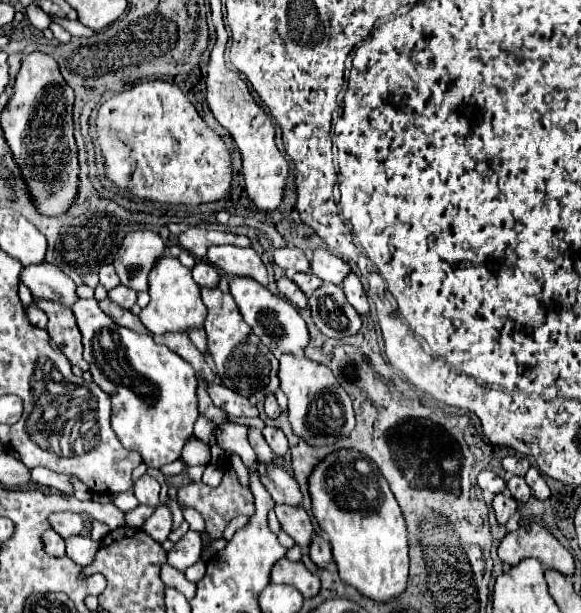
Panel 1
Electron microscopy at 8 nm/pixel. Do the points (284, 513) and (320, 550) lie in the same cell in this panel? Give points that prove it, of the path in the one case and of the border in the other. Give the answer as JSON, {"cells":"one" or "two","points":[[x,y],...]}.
{"cells":"two","points":[[307,552],[309,550],[309,545],[311,544],[311,539],[314,535],[314,532]]}

